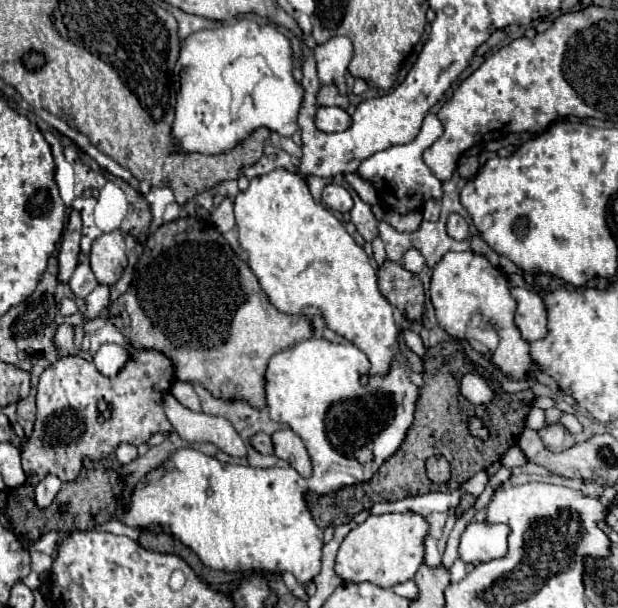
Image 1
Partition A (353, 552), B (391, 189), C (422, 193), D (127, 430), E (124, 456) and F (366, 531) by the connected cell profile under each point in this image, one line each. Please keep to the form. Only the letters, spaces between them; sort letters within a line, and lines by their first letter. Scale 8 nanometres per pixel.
A F
B C
D
E

